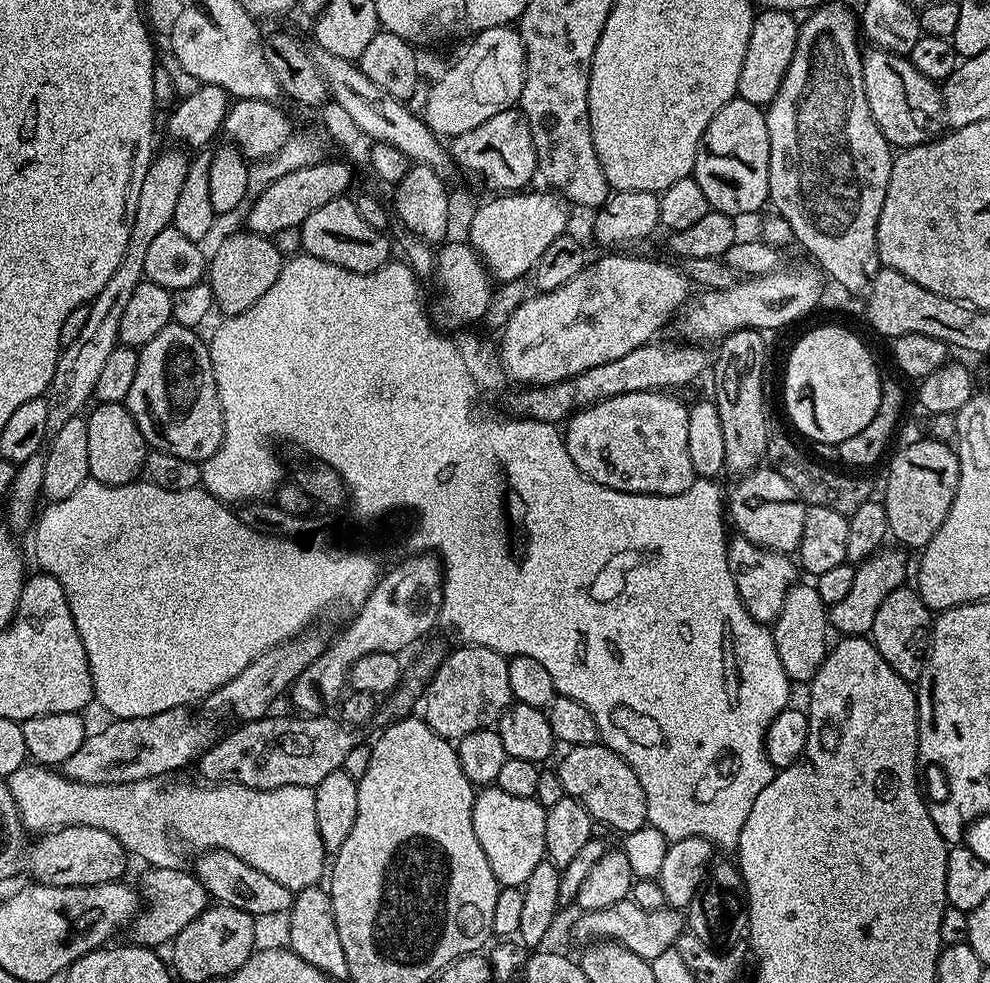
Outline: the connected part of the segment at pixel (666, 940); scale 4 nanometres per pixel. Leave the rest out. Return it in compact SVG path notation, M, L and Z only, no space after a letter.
M631 898L622 902L614 902L614 906L606 906L606 910L594 910L593 912L580 912L576 920L576 936L583 942L595 942L598 940L614 940L616 943L626 946L638 958L651 961L658 958L666 949L677 943L676 939L686 928L686 920L677 909L665 906L656 910L644 910Z

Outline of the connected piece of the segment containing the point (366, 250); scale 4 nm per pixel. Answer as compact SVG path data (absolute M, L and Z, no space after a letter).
M341 198L334 202L326 202L319 210L314 210L310 218L306 218L298 229L300 248L305 253L322 262L330 262L334 266L342 266L351 272L373 272L389 263L388 244L390 240L384 232L374 230L358 214L355 199Z

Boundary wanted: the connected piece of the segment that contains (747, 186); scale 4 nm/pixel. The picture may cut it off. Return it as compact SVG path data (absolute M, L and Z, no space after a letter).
M739 98L726 102L726 106L722 106L722 110L714 114L714 118L710 118L710 126L706 126L706 134L702 134L692 176L698 186L702 186L702 194L706 194L709 209L739 218L758 211L763 204L767 205L770 186L770 130L765 109L759 104Z

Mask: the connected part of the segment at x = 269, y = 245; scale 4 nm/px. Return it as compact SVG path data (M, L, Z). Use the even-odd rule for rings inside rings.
M239 230L226 238L206 268L206 283L212 288L216 308L224 311L225 317L237 316L242 314L242 310L250 310L250 306L254 306L254 302L258 302L258 298L262 298L262 294L274 286L284 262L285 257L267 236Z

